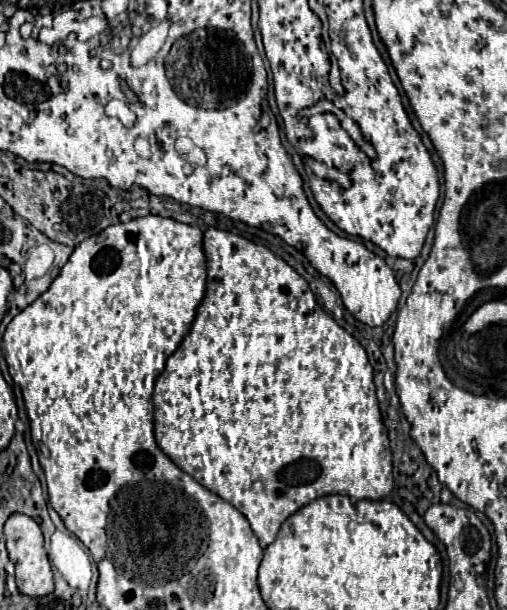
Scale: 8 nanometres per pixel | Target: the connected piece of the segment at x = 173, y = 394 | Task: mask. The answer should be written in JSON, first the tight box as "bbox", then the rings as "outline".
{"bbox":[153,228,393,548],"outline":[[[207,228],[203,232],[203,250],[207,258],[207,292],[203,302],[197,308],[195,320],[191,324],[191,330],[179,344],[179,348],[167,358],[165,370],[155,380],[153,390],[153,406],[155,406],[155,440],[159,448],[189,476],[193,476],[199,484],[203,484],[207,490],[215,492],[229,504],[233,504],[239,512],[245,514],[249,520],[255,536],[259,538],[261,548],[267,548],[281,524],[303,504],[327,494],[347,494],[353,502],[355,500],[381,500],[393,490],[392,452],[389,448],[389,438],[385,432],[385,426],[381,422],[379,402],[375,396],[375,384],[373,384],[373,368],[367,360],[365,348],[347,334],[315,300],[313,292],[309,290],[309,284],[305,278],[301,278],[283,258],[275,256],[265,246],[253,244],[251,240],[245,240],[243,236],[229,234],[225,230]]]}

